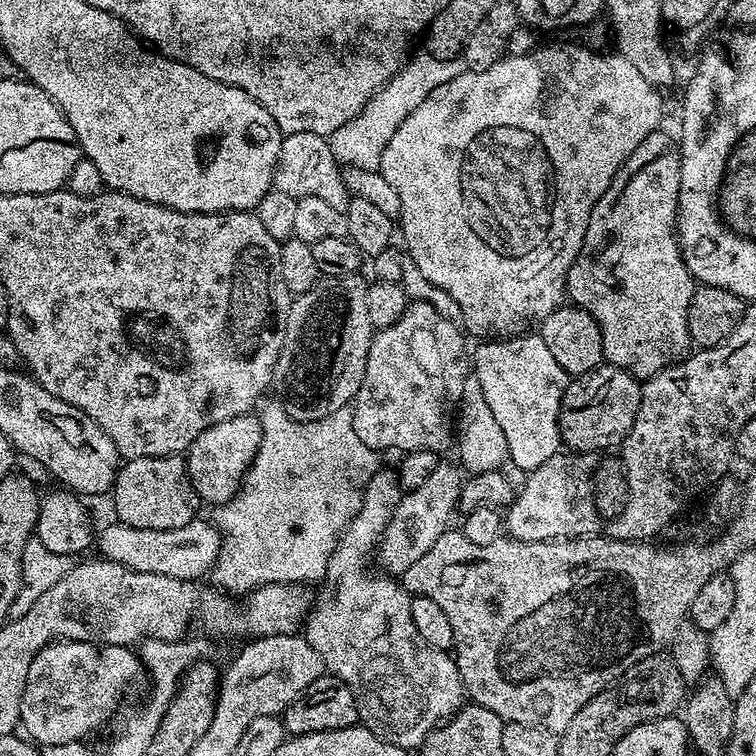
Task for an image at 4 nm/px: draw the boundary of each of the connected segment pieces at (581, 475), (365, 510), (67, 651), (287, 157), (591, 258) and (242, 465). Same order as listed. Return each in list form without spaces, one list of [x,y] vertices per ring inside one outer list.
[[[571,450],[555,452],[542,466],[527,473],[523,478],[524,485],[520,492],[515,493],[514,499],[506,509],[502,524],[507,535],[522,542],[542,542],[543,540],[579,540],[581,536],[595,536],[601,531],[602,514],[596,508],[592,493],[592,475],[596,473],[598,460],[595,455],[581,454]]]
[[[381,467],[370,478],[370,482],[363,487],[362,506],[358,506],[358,514],[354,514],[354,518],[350,518],[350,522],[340,531],[340,537],[336,540],[336,549],[332,552],[332,557],[328,563],[328,575],[322,581],[324,593],[318,596],[315,604],[312,606],[310,613],[303,625],[302,634],[310,642],[310,646],[314,646],[314,650],[318,650],[318,654],[322,658],[325,669],[331,675],[337,676],[342,682],[346,682],[346,686],[350,686],[350,690],[354,694],[354,702],[358,706],[358,714],[360,715],[359,723],[375,734],[378,738],[382,738],[386,742],[390,742],[399,748],[407,748],[409,750],[419,749],[420,744],[428,735],[446,720],[451,720],[454,713],[459,712],[466,703],[466,693],[464,691],[464,683],[460,677],[460,664],[445,649],[431,648],[426,646],[426,641],[422,638],[422,634],[418,634],[418,629],[414,627],[414,618],[410,618],[410,606],[412,605],[412,596],[403,588],[393,577],[387,574],[379,574],[368,572],[368,556],[370,557],[376,551],[376,545],[380,543],[382,534],[386,530],[386,526],[390,522],[390,518],[394,514],[394,510],[398,510],[398,502],[402,495],[400,487],[400,478],[395,471],[392,472],[388,468]]]
[[[62,640],[47,644],[40,653],[34,658],[34,662],[30,662],[30,674],[26,674],[26,686],[22,690],[22,706],[20,707],[20,723],[19,727],[25,728],[28,732],[28,740],[35,742],[37,745],[45,744],[69,744],[75,740],[81,742],[87,741],[91,732],[96,732],[112,715],[116,712],[116,707],[120,704],[120,699],[124,696],[124,691],[142,676],[142,665],[140,657],[131,647],[123,644],[91,644],[90,642],[82,642],[81,640]]]
[[[289,132],[280,141],[276,167],[272,169],[275,191],[297,198],[313,196],[330,202],[330,206],[344,210],[348,207],[350,193],[343,182],[342,165],[334,158],[327,139],[318,134]]]
[[[665,130],[651,132],[644,141],[626,158],[626,162],[618,170],[618,174],[612,180],[612,184],[602,194],[602,198],[594,206],[590,214],[590,222],[586,230],[586,238],[578,258],[570,266],[568,271],[568,282],[566,285],[566,296],[575,307],[583,308],[598,322],[602,334],[602,346],[604,347],[604,360],[609,364],[626,370],[631,376],[647,378],[658,374],[663,368],[684,359],[690,348],[688,338],[688,311],[690,310],[690,298],[698,287],[697,281],[693,280],[690,270],[686,266],[684,257],[680,255],[680,237],[678,235],[678,213],[680,210],[680,145]]]
[[[245,414],[218,422],[194,438],[186,453],[186,463],[188,477],[192,479],[197,497],[203,503],[205,500],[209,506],[215,506],[236,497],[242,487],[245,472],[252,467],[252,460],[258,454],[264,430],[265,425],[260,424],[256,414]]]

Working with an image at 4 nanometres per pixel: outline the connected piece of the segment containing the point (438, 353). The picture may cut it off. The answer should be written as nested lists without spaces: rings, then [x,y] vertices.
[[[413,299],[398,322],[379,329],[372,337],[364,381],[351,409],[358,438],[371,448],[397,448],[400,454],[414,450],[440,454],[448,439],[453,439],[454,417],[462,398],[463,382],[470,376],[470,364],[464,361],[465,333],[461,325],[455,319],[447,320],[436,307],[435,303]]]

